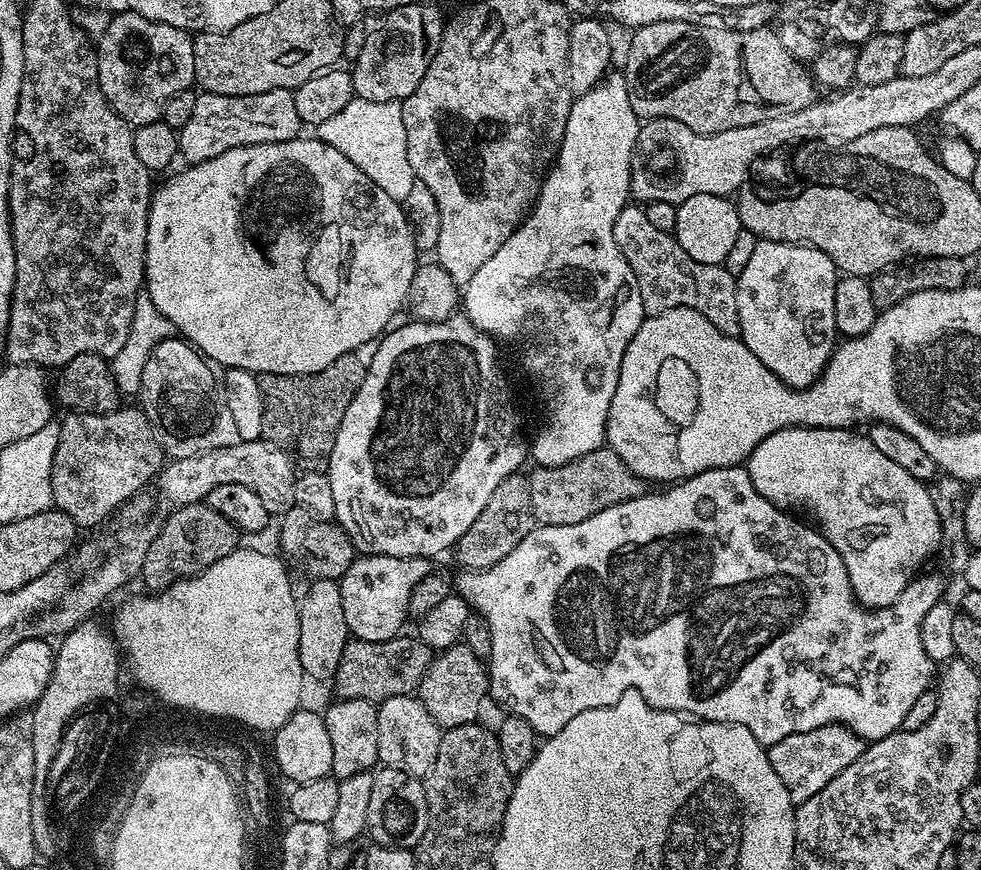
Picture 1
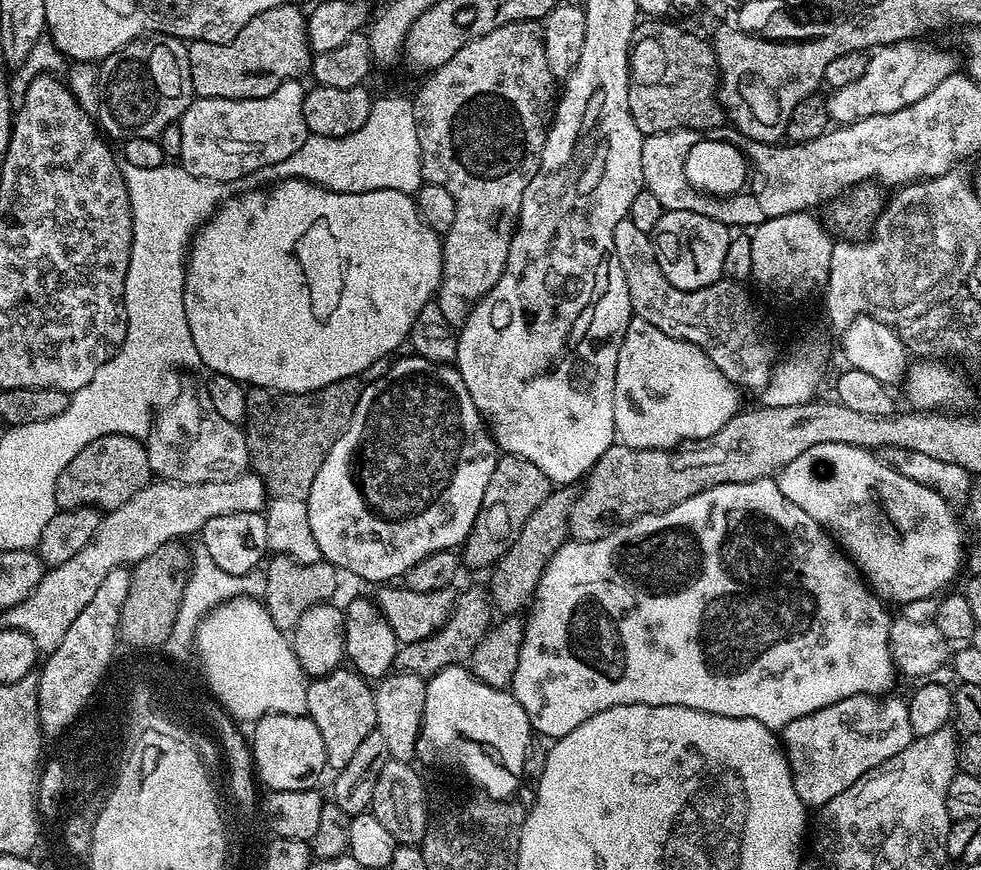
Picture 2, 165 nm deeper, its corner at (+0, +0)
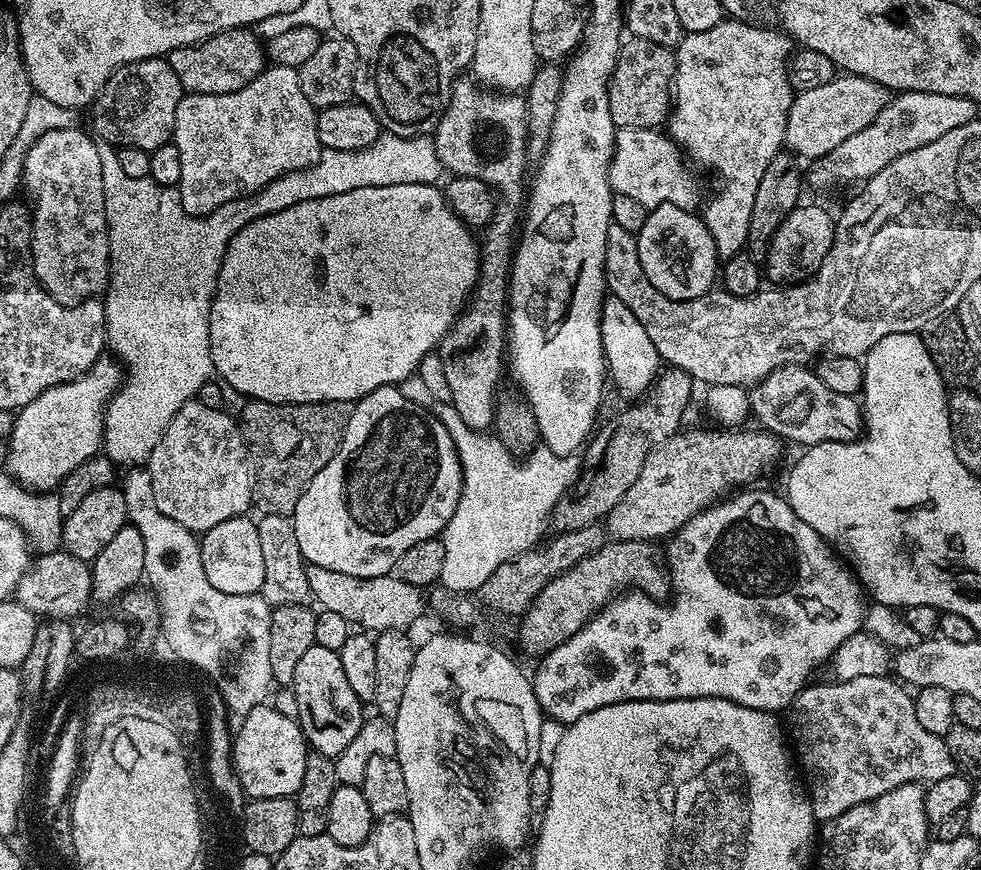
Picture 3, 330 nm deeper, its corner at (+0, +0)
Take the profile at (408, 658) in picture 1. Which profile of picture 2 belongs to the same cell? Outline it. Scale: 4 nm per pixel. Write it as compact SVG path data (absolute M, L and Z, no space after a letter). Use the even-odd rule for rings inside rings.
M483 587L468 588L461 591L452 608L452 616L430 638L422 638L418 642L400 644L394 652L394 664L401 672L418 674L425 678L438 674L438 670L449 668L455 664L463 665L471 661L478 642L488 633L494 624L494 605L489 593Z

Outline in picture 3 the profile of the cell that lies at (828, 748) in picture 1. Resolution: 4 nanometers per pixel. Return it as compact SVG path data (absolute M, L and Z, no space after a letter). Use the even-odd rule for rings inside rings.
M888 676L836 680L832 684L816 683L809 683L792 704L790 736L794 741L798 768L806 781L808 800L817 821L838 818L840 814L846 814L846 810L878 798L898 786L957 775L956 763L954 758L950 758L950 750L946 750L944 738L930 734L930 730L918 723L918 717L914 715L913 693L903 683Z

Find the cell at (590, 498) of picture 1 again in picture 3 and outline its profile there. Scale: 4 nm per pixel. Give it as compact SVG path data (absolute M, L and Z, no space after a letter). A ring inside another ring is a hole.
M715 430L716 432L688 432L671 436L662 446L658 446L646 458L646 466L642 466L642 474L626 494L622 494L622 502L614 506L614 510L606 517L606 532L613 541L647 540L660 542L671 538L679 532L690 518L694 518L704 509L713 507L721 499L723 492L752 486L759 476L764 476L780 460L782 441L772 432L755 430Z

